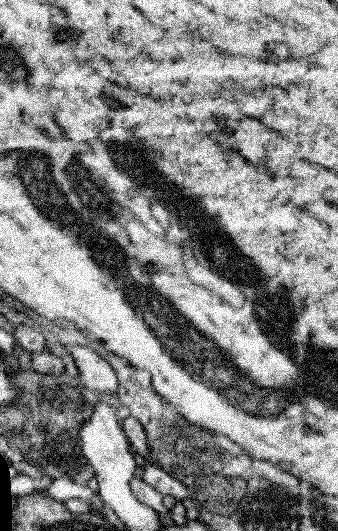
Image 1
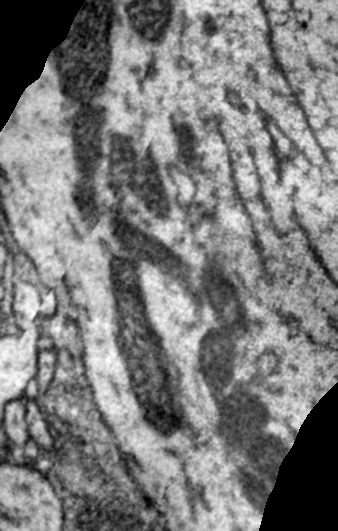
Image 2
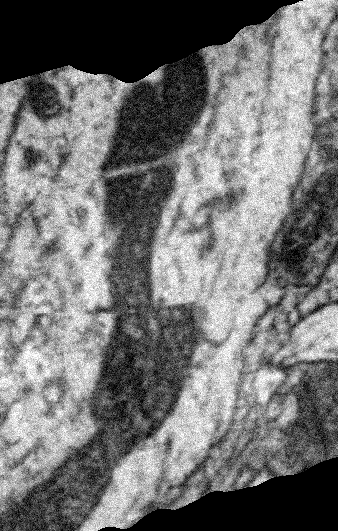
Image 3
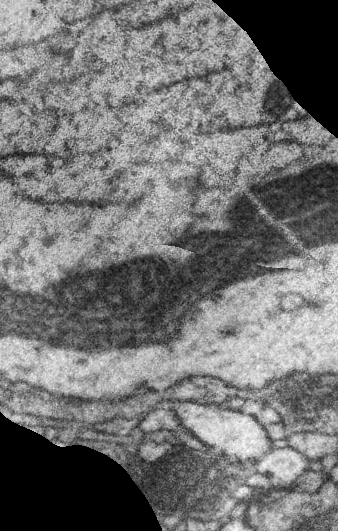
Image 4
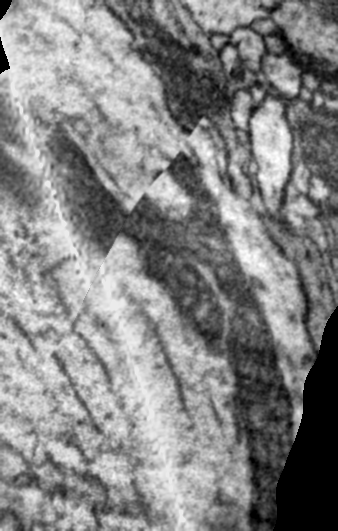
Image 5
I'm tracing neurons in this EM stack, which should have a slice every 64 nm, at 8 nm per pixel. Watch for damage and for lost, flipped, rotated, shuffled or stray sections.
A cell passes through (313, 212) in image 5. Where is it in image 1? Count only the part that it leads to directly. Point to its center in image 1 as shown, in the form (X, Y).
(96, 373)

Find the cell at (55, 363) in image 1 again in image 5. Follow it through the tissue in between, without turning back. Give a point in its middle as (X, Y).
(319, 191)

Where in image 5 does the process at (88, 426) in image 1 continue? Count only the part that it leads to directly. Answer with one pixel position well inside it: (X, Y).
(271, 135)

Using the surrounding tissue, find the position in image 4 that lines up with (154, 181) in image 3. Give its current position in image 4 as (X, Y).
(266, 235)

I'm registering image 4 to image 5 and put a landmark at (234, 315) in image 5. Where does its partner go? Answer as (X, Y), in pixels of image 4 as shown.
(75, 319)

